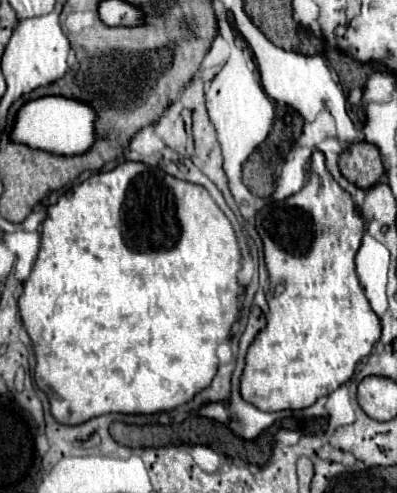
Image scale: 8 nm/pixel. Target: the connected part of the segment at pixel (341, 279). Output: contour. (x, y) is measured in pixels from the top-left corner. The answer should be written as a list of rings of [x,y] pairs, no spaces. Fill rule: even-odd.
[[[315,150],[311,158],[311,176],[303,190],[283,202],[269,202],[257,214],[255,224],[265,244],[271,298],[267,326],[255,336],[247,350],[247,366],[241,376],[241,396],[265,412],[301,410],[345,384],[353,376],[357,364],[371,354],[381,336],[379,318],[371,310],[355,272],[355,254],[365,232],[365,218],[355,206],[351,194],[343,190],[325,168],[325,156]]]

